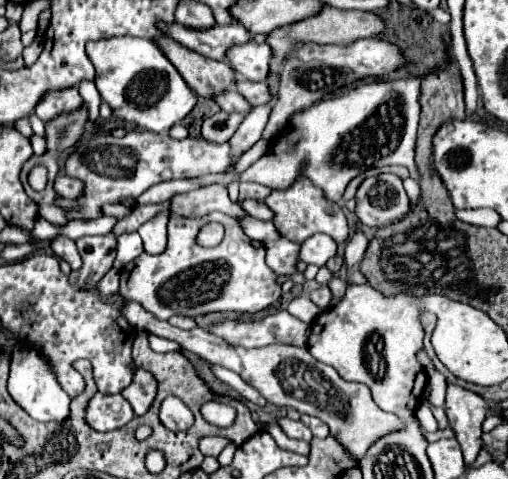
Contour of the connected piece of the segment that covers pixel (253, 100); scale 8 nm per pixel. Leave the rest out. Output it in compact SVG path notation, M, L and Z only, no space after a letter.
M240 78L236 82L238 86L238 92L252 104L252 106L262 106L262 104L270 104L272 100L272 94L270 94L270 88L266 82L250 82L250 80L244 80Z

